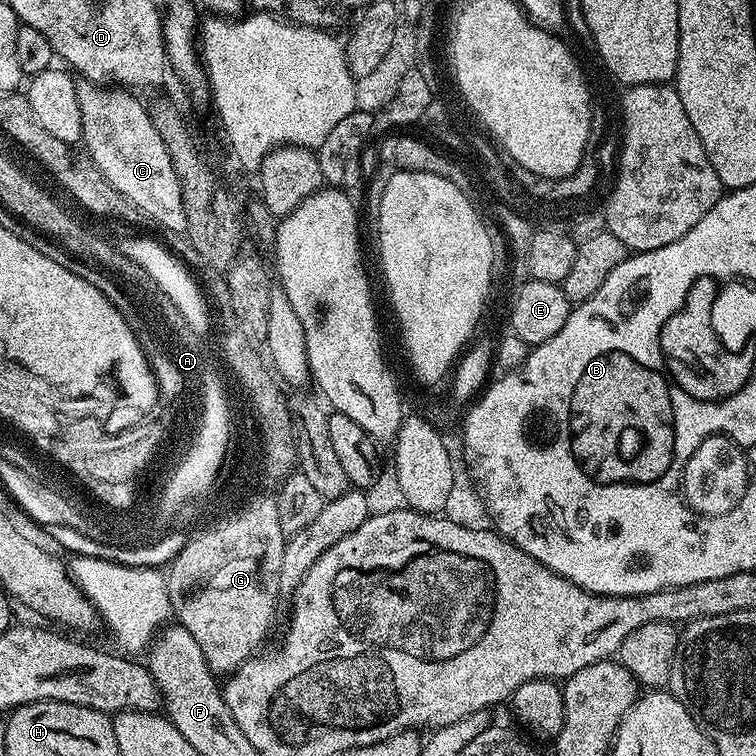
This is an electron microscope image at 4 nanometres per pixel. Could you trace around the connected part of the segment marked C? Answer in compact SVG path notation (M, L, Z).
M88 79L77 83L78 106L82 110L82 148L85 148L87 159L100 173L122 194L133 209L145 212L156 224L161 224L168 232L183 233L186 229L186 206L182 206L182 190L178 186L178 174L174 174L174 166L170 162L170 154L166 154L166 146L152 125L149 109L144 108L131 91L120 86L101 86Z

